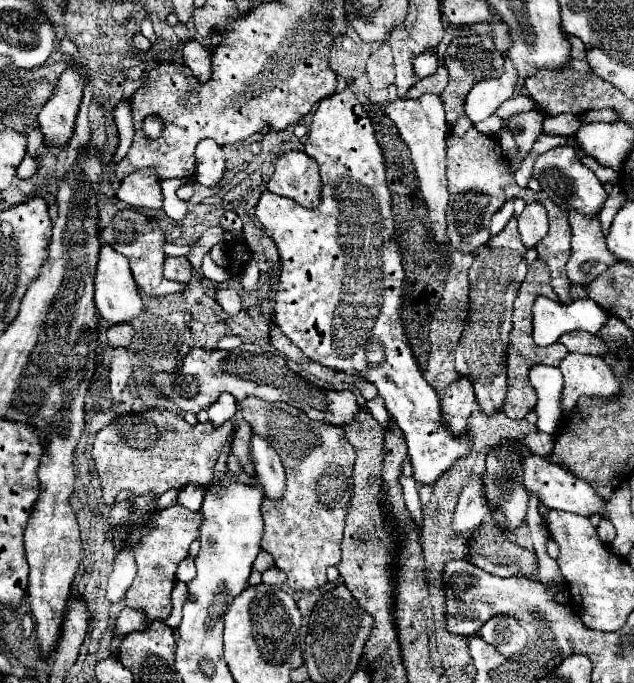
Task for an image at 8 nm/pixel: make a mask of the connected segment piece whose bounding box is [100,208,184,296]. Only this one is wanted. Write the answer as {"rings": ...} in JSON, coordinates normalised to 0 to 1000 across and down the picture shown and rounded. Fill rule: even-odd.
{"rings":[[[208,305],[189,307],[177,319],[177,325],[158,337],[158,348],[167,357],[174,357],[183,369],[196,372],[205,381],[211,410],[215,410],[221,428],[227,428],[230,433],[262,433],[262,430],[290,425],[287,416],[271,413],[271,410],[259,407],[259,401],[256,401],[256,389],[259,389],[259,381],[262,381],[262,372],[256,369],[256,357],[262,354],[262,348],[259,348],[256,334],[240,319],[233,319],[221,310],[211,310]]]}

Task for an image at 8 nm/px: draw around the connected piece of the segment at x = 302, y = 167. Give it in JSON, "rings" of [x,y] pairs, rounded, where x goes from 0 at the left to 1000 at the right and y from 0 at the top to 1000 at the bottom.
{"rings":[[[483,223],[448,225],[435,237],[435,252],[423,264],[420,275],[432,284],[454,287],[479,305],[498,305],[505,299],[505,255],[502,237]]]}

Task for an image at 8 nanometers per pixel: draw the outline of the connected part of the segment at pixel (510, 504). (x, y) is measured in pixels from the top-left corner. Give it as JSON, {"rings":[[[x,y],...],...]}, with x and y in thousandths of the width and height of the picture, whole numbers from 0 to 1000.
{"rings":[[[792,641],[785,650],[773,653],[767,665],[767,688],[760,694],[763,729],[776,747],[792,747],[798,753],[798,779],[811,782],[830,761],[833,750],[833,723],[823,712],[823,671],[830,671],[830,653],[823,653],[823,641]]]}

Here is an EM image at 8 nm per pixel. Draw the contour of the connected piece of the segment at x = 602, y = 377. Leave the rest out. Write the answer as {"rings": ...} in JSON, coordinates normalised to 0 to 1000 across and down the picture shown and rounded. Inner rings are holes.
{"rings":[[[899,515],[886,527],[883,542],[890,548],[886,592],[893,606],[902,603],[909,586],[918,577],[953,580],[953,583],[975,577],[975,556],[968,553],[965,542],[946,521]]]}

